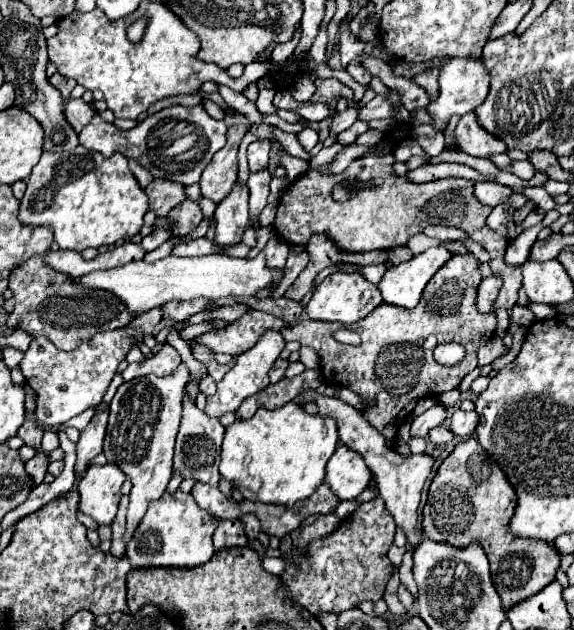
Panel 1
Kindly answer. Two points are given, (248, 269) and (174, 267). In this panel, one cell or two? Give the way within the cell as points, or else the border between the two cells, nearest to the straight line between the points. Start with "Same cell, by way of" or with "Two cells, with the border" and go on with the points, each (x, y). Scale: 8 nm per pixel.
Same cell, by way of (211, 268)

